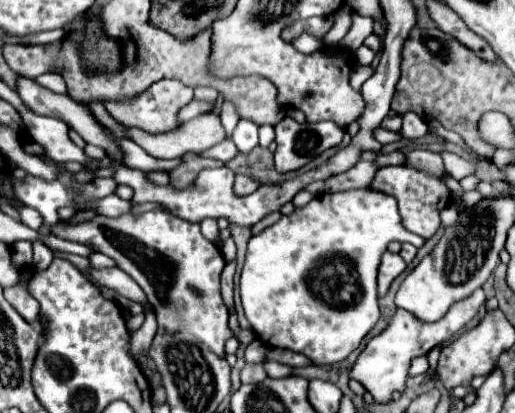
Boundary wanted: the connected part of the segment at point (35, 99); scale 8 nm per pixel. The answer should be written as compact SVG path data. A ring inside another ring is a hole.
M18 75L18 79L16 79L16 91L18 91L20 99L24 101L24 105L26 105L30 111L34 111L36 115L48 115L48 117L62 119L66 125L74 127L86 143L92 143L92 145L102 147L104 151L108 151L110 155L114 155L118 161L122 159L120 149L118 149L118 147L108 139L108 135L102 131L102 127L100 127L100 123L94 119L92 111L86 109L84 105L80 105L78 101L74 101L72 97L68 97L68 95L58 95L58 93L54 93L54 91L42 87L42 85L38 85L34 79L30 79L30 77L22 77L22 75Z

